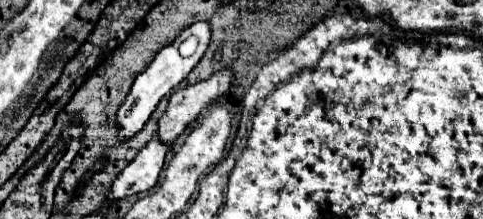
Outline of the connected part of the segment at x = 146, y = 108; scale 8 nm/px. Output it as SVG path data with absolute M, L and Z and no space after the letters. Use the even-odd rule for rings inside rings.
M193 23L193 25L187 27L171 45L163 47L163 49L155 55L155 59L149 63L149 67L147 67L143 73L137 75L137 79L135 79L135 83L133 83L127 99L121 103L121 107L119 107L119 111L117 111L117 139L119 139L121 143L129 141L131 137L135 137L135 135L145 127L147 119L149 119L151 113L155 111L157 103L165 97L165 93L169 93L173 87L177 87L177 85L189 75L189 71L197 65L197 61L203 57L203 53L207 51L209 41L211 41L209 23ZM189 37L195 37L195 39L197 39L197 49L195 49L189 57L183 57L183 55L179 53L179 47L181 47L181 43L187 41Z

